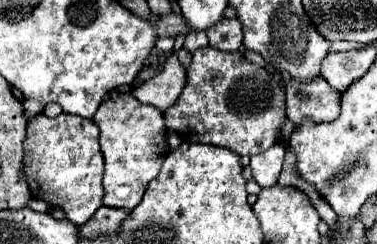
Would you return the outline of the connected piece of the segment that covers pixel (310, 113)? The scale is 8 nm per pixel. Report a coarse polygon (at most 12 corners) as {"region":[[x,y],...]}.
{"region":[[324,78],[286,82],[286,114],[332,122],[340,94]]}

